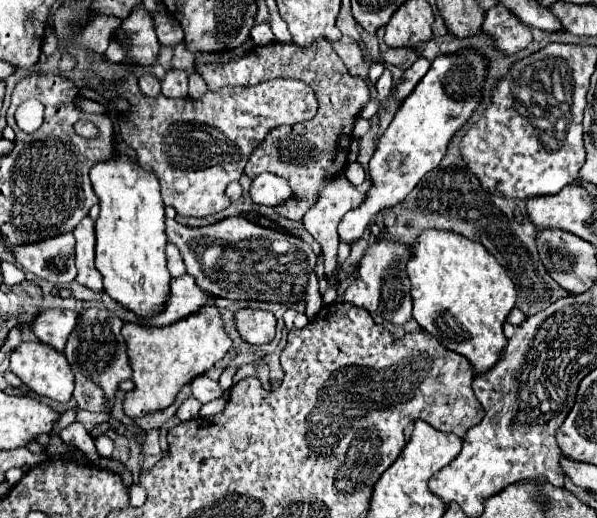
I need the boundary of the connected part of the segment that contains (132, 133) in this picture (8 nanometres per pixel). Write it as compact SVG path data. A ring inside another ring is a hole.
M129 75L129 79L117 87L131 109L121 113L121 137L127 145L137 151L139 165L151 173L161 183L161 197L165 207L173 207L177 215L185 217L207 217L215 215L229 207L229 197L225 189L231 181L237 181L243 175L245 163L255 147L261 145L265 135L281 125L295 125L301 121L309 121L317 113L317 99L311 87L299 83L295 79L273 79L253 87L223 87L221 91L207 91L201 99L169 99L159 95L157 99L149 99L139 91L137 79Z

